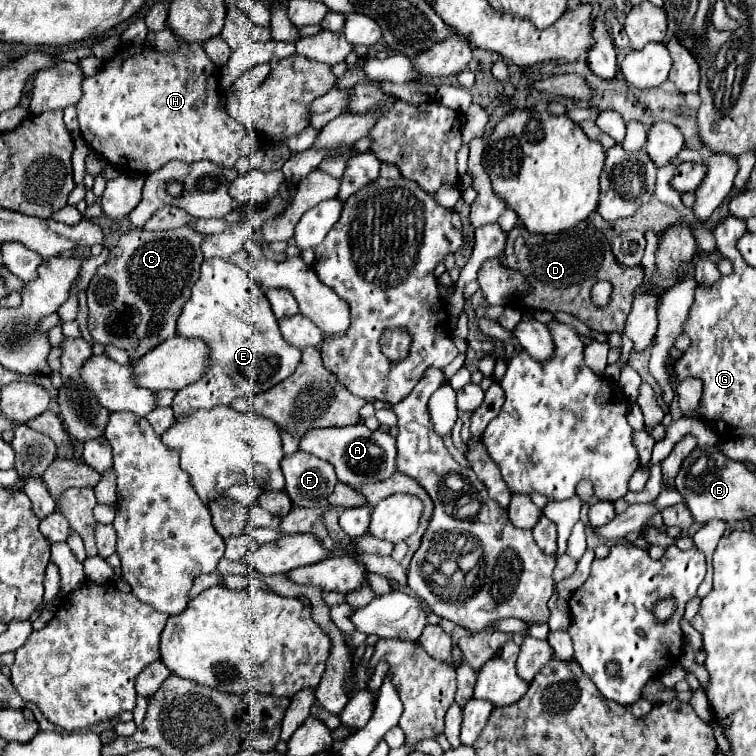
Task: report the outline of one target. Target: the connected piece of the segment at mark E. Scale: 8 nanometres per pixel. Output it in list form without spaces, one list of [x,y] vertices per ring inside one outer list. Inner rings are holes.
[[[206,259],[200,269],[200,279],[196,287],[192,287],[192,297],[184,305],[184,311],[178,319],[178,335],[182,337],[200,337],[210,347],[210,369],[198,383],[192,383],[180,389],[172,401],[172,409],[176,415],[192,413],[198,409],[212,409],[216,405],[230,405],[236,397],[254,397],[264,393],[266,389],[278,385],[286,377],[296,371],[300,363],[300,349],[286,343],[280,337],[278,319],[272,313],[272,307],[266,299],[260,283],[252,281],[248,273],[236,263],[228,263],[224,259]]]

